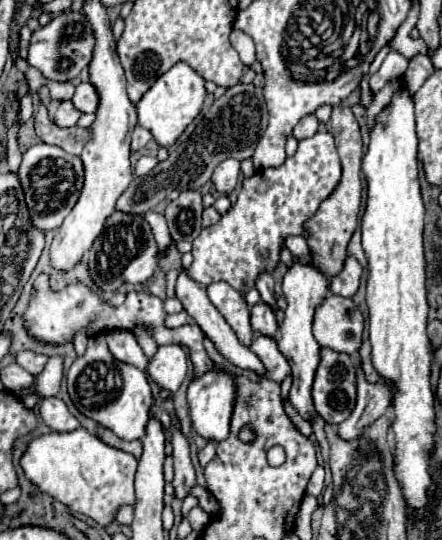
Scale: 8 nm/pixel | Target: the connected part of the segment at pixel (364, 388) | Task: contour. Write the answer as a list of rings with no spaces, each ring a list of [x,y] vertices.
[[[357,364],[357,406],[351,416],[337,426],[341,438],[359,438],[365,426],[369,426],[375,418],[383,416],[385,410],[393,402],[394,389],[389,382],[381,380],[371,384],[365,380],[365,372]]]

